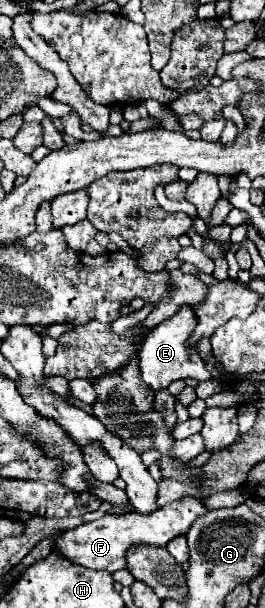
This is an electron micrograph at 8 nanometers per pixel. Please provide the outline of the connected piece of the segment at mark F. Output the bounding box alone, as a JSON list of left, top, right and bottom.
[54,497,208,571]

